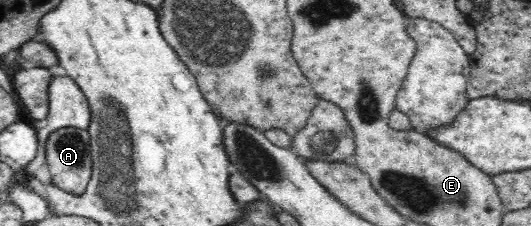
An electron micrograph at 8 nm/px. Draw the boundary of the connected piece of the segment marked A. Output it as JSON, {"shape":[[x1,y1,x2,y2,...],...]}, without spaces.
{"shape":[[60,128,60,130,56,130,48,136,44,150,46,150,46,164,48,164,52,183,56,184,58,189,62,189,62,191,74,196,84,194,87,184,91,180,93,166,91,135,88,129]]}

